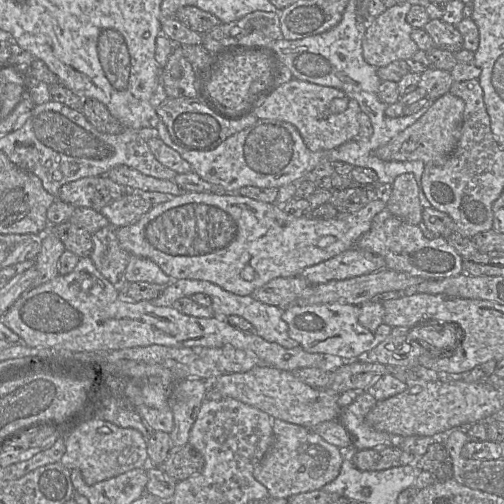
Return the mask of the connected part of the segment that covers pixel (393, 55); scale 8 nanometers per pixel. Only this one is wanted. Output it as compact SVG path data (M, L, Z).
M404 2L367 19L362 54L368 64L384 67L397 60L408 60L419 50L411 37L413 28L406 19L411 7L410 3Z

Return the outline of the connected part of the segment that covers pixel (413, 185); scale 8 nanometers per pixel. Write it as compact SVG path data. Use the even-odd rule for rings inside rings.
M405 173L395 178L386 209L411 225L418 225L422 221L423 207L420 204L418 186L413 174Z

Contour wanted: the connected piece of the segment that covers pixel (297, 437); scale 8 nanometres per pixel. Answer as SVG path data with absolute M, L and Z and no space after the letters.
M273 420L273 444L254 467L254 477L262 483L274 498L288 499L293 495L322 489L340 473L345 452L328 443L310 428Z

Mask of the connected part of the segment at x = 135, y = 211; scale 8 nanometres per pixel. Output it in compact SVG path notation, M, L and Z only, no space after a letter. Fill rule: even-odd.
M132 192L123 198L101 208L99 211L111 225L125 227L136 223L143 215L148 213L153 205L144 200L140 192Z

